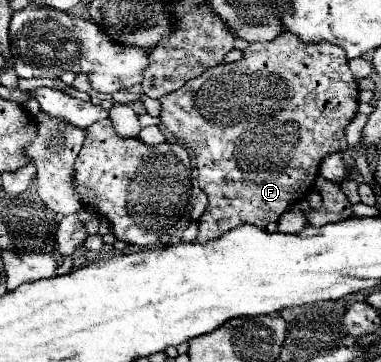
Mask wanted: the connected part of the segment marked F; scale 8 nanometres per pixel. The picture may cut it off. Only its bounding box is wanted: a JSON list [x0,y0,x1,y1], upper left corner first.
[161,33,359,243]

